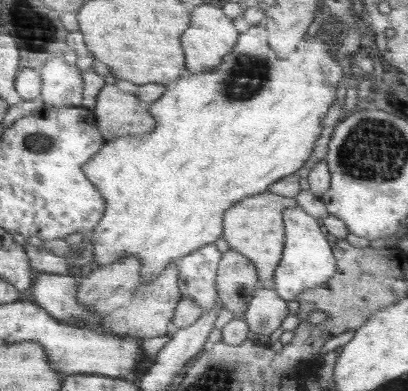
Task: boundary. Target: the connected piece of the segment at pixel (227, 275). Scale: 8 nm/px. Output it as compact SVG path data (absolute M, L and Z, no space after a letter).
M237 251L223 253L216 274L216 291L222 307L244 319L249 303L261 288L256 268Z

